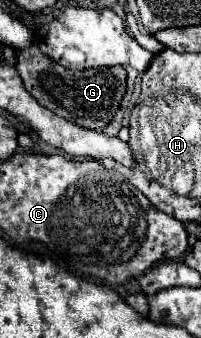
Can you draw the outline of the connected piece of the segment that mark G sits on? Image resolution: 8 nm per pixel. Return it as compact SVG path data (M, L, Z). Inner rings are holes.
M37 46L17 52L17 72L25 78L27 92L45 108L55 112L57 116L71 120L77 126L101 130L105 128L115 112L127 90L127 72L123 66L113 68L89 68L89 70L69 70L57 64L53 58L45 56Z

